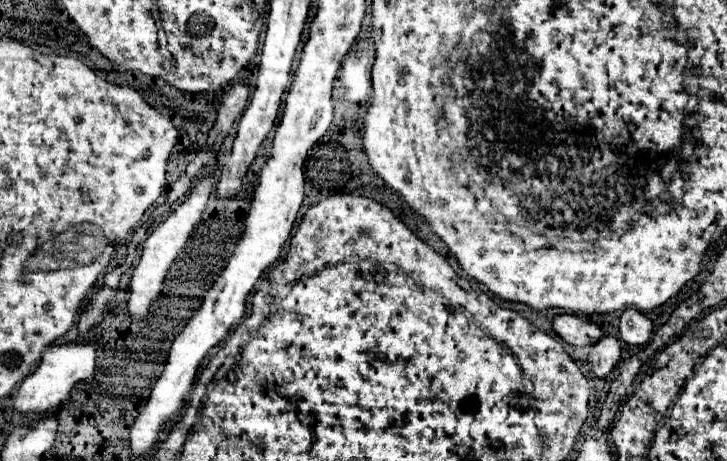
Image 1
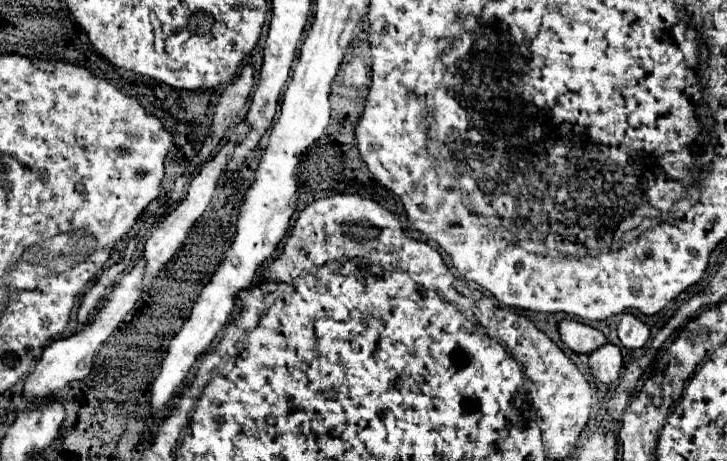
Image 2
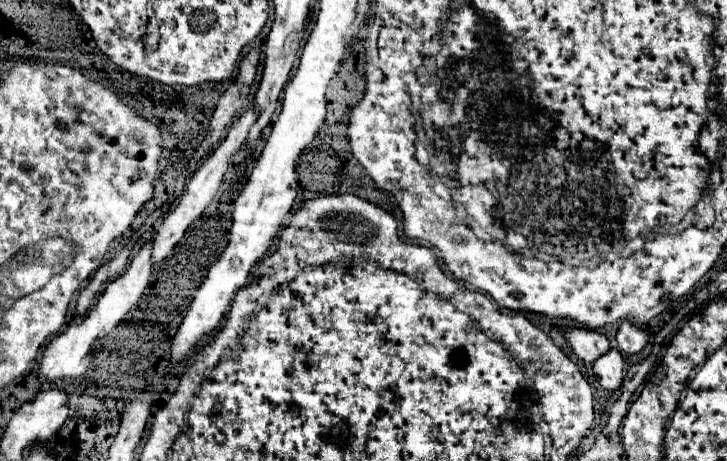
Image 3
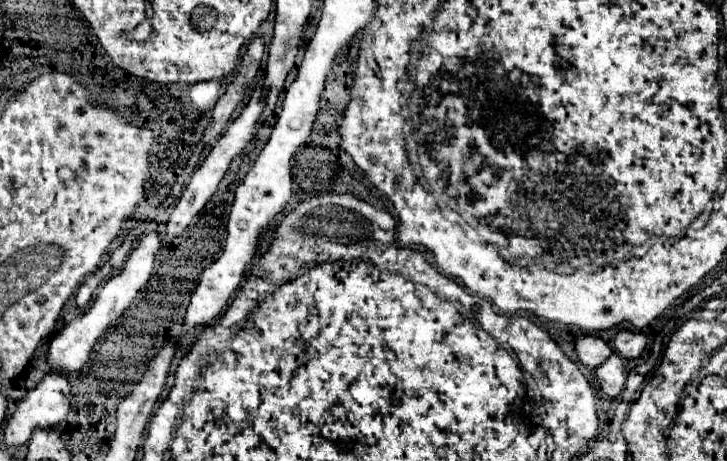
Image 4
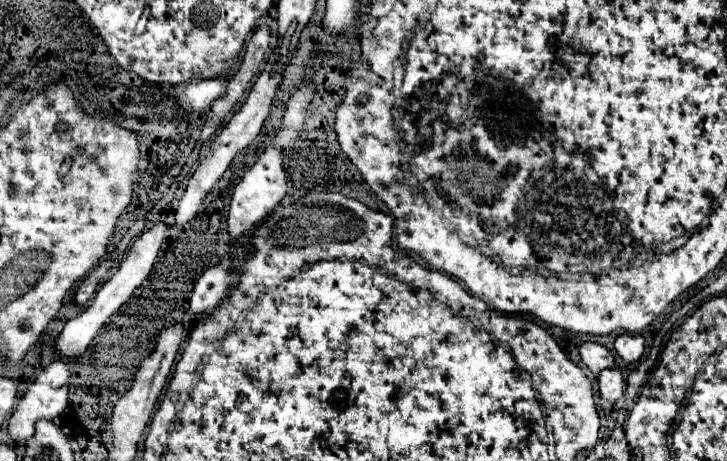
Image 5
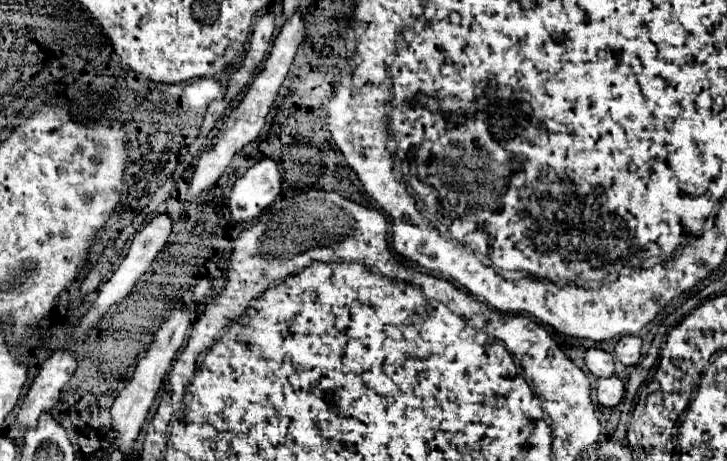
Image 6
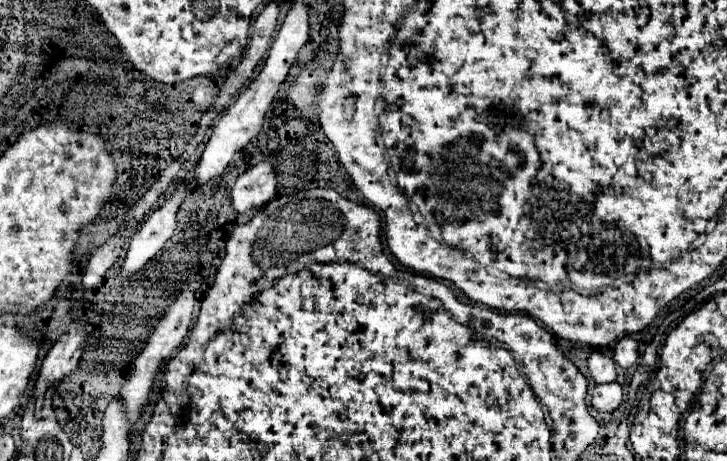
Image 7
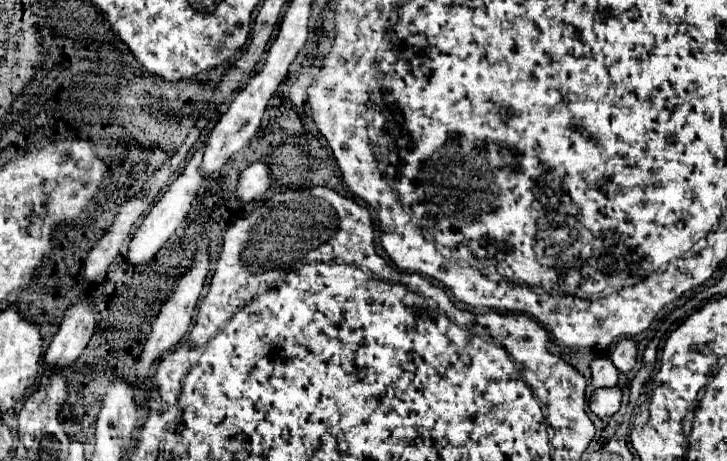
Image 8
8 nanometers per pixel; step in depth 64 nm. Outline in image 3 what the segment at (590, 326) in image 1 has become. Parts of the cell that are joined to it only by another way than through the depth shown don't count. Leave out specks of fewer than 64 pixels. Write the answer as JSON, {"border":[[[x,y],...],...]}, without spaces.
{"border":[[[568,326],[564,330],[564,338],[568,346],[572,348],[572,352],[584,362],[594,362],[598,356],[602,356],[610,348],[608,338],[598,330]]]}

